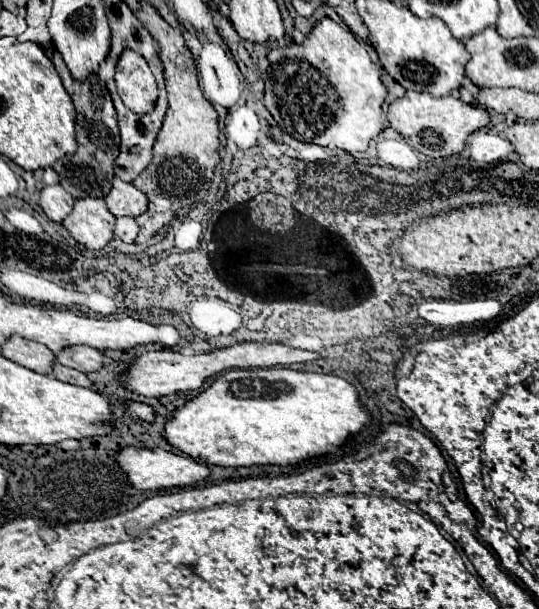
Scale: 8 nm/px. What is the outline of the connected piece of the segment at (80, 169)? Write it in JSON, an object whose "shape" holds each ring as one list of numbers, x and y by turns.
{"shape":[[55,52,53,54,53,64,63,80,65,90,69,92,73,104,75,104,75,128,77,128,77,142,79,148,73,156,61,158,53,168,59,174,59,184,67,188,75,198,85,198,85,196,95,196,95,198,105,198,107,192,111,190,113,184,113,162,119,156,119,128,117,128,117,112,111,102,109,90,103,84,103,80,97,74,91,74,85,82,75,80,63,58]]}

